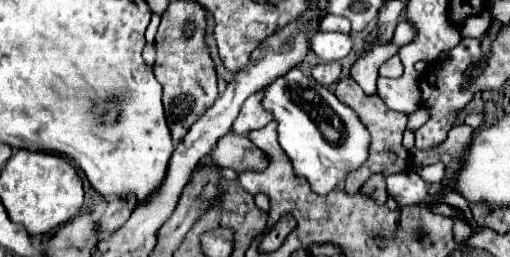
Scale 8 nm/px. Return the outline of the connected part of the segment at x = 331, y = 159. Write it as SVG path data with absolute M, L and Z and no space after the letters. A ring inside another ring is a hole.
M292 68L290 72L286 72L284 76L278 76L276 80L272 80L268 86L262 88L262 106L264 110L268 110L276 124L278 124L278 142L282 146L282 150L288 154L288 158L292 160L292 166L294 166L294 172L298 176L304 176L310 184L310 188L326 198L330 192L342 188L346 176L354 170L358 170L370 156L370 132L368 128L362 124L360 116L344 102L340 102L334 92L330 92L326 86L318 84L312 76L306 78L298 68ZM304 90L312 90L320 100L324 100L338 116L340 120L344 122L346 126L346 140L338 146L332 146L328 144L322 136L320 136L320 130L318 130L318 124L314 122L314 118L310 116L310 112L306 112L300 104L294 102L294 96L292 92L298 92L302 94Z

